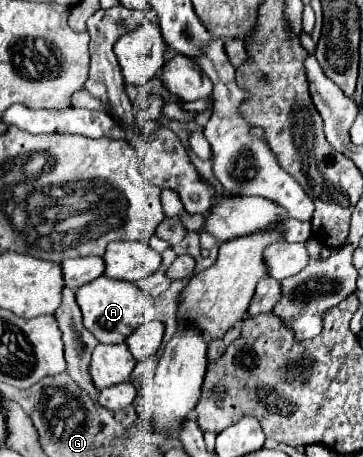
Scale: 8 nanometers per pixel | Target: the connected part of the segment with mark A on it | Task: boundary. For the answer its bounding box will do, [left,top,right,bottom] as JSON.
[75,275,147,343]

